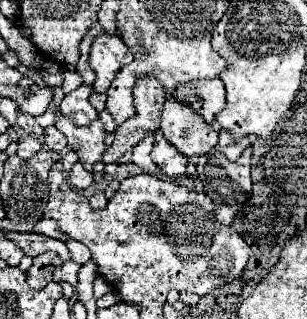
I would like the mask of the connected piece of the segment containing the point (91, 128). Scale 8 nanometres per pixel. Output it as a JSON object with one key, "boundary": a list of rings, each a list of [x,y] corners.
{"boundary":[[[55,107],[55,127],[69,139],[69,147],[79,155],[79,161],[85,169],[93,169],[93,165],[101,159],[105,151],[105,129],[99,119],[91,121],[91,125],[79,127],[61,115],[59,107]]]}

